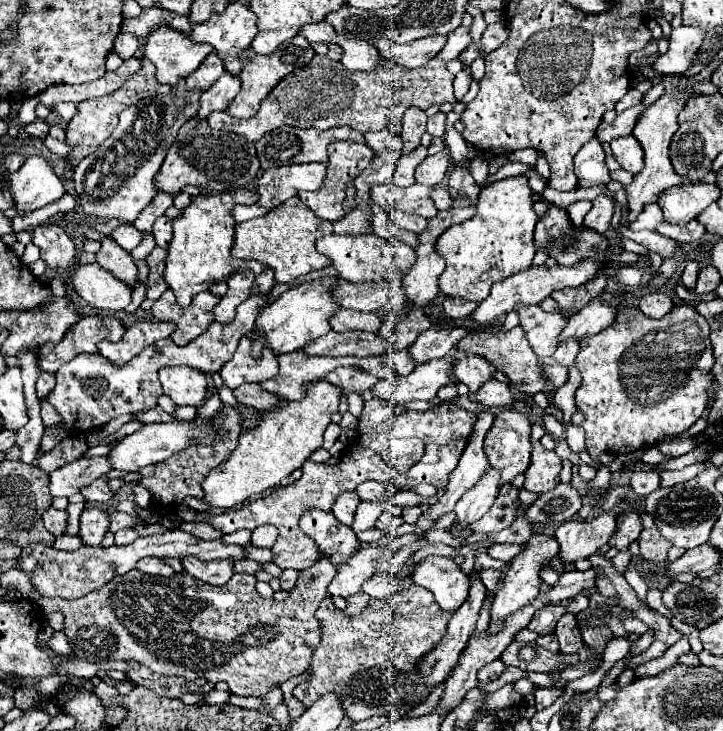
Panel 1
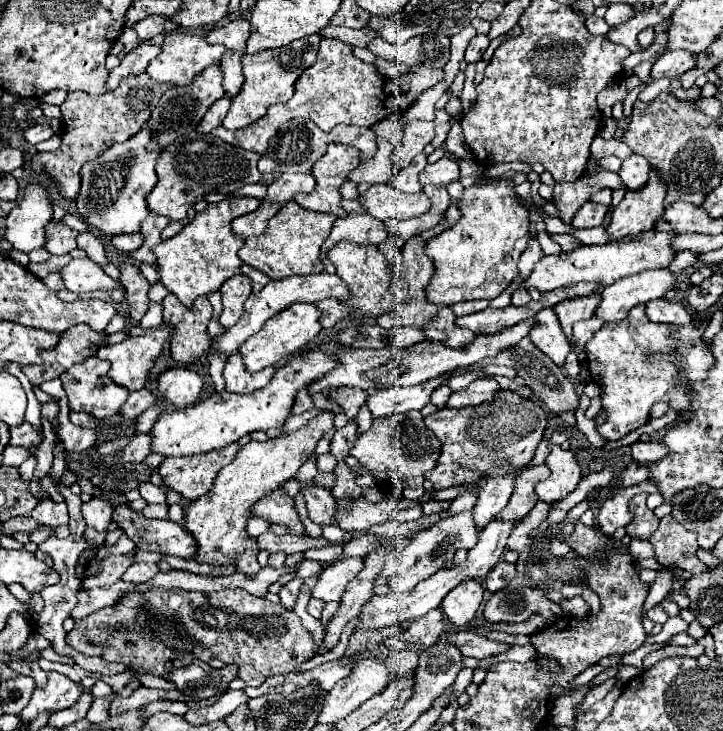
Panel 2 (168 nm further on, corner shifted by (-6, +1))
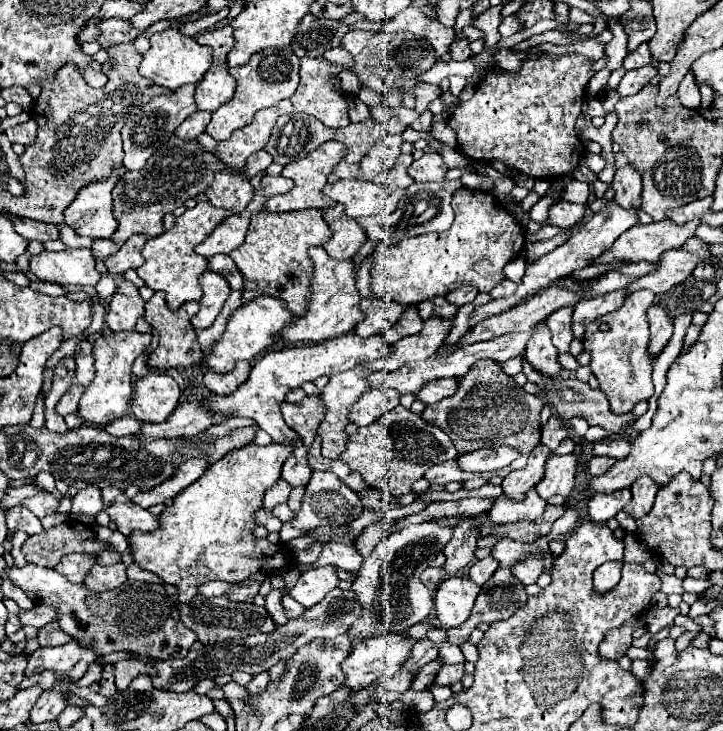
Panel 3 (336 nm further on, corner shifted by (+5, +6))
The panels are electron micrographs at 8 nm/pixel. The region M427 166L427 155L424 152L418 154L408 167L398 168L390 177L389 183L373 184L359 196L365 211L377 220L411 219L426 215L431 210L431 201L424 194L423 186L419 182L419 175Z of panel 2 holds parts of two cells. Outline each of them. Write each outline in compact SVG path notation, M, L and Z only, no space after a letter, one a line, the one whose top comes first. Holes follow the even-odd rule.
M424 152L418 154L408 167L398 168L390 177L389 183L392 187L404 193L418 193L423 191L419 182L419 175L427 166L427 155Z
M390 183L373 184L359 196L365 211L377 220L411 219L426 215L431 201L424 191L404 193Z

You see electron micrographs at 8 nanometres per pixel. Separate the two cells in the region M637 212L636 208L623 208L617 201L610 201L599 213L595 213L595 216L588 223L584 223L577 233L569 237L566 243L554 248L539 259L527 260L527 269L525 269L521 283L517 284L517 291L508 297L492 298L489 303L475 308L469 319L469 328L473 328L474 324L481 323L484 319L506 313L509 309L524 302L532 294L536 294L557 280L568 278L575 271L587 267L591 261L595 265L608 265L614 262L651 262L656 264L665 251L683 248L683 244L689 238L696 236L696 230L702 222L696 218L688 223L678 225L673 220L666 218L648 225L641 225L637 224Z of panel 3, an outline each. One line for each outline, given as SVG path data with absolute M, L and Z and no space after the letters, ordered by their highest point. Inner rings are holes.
M610 201L599 213L595 213L595 216L588 223L584 223L577 233L569 237L566 243L556 249L554 248L550 253L539 257L539 259L534 261L527 260L527 269L525 269L525 275L523 275L521 283L517 284L517 291L508 297L492 298L489 303L475 308L469 319L469 328L473 328L474 324L481 323L484 319L500 315L500 313L506 313L509 309L524 302L532 294L536 294L536 292L547 288L557 282L557 280L568 278L575 271L580 271L580 269L587 267L591 261L601 256L602 252L610 249L618 236L621 236L626 230L638 223L637 212L636 208L623 208L617 201Z
M666 218L661 221L654 221L648 225L633 225L621 236L618 236L617 240L614 240L612 247L602 252L602 255L598 256L593 262L595 265L608 265L614 262L651 262L656 264L665 251L683 248L683 244L689 238L696 236L696 230L701 222L702 220L696 218L688 223L678 225L673 220Z

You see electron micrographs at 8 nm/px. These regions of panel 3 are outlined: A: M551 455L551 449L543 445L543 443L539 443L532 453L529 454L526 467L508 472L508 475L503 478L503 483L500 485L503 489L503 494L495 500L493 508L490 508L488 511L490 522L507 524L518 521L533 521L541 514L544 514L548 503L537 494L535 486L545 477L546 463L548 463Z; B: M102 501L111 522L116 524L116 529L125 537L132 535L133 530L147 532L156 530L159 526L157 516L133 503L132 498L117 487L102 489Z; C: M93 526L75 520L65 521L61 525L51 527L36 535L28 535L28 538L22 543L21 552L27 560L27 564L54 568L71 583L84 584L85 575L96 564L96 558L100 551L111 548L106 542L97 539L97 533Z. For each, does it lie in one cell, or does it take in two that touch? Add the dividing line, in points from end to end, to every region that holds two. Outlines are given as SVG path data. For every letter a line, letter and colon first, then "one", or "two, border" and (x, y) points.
A: two, border (534, 486), (521, 499), (513, 499), (503, 494)
B: one
C: two, border (97, 554), (70, 552), (54, 568)

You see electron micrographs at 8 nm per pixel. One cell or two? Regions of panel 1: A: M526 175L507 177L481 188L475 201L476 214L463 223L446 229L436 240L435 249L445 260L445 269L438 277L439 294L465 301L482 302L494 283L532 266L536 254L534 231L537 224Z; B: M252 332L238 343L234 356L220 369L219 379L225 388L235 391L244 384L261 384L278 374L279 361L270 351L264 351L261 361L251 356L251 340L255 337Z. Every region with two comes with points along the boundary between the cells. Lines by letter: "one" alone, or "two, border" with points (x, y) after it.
A: one
B: one

